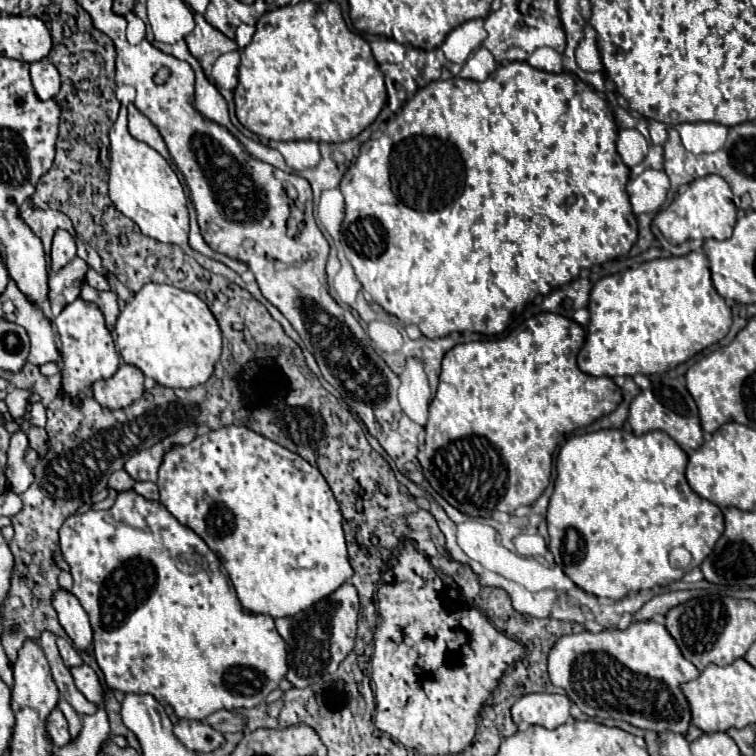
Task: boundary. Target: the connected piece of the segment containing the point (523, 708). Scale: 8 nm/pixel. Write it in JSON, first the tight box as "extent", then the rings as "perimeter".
{"extent":[512,693,572,729],"perimeter":[[[530,693],[520,697],[512,707],[512,719],[516,725],[542,725],[546,729],[556,729],[570,721],[572,701],[558,693]]]}

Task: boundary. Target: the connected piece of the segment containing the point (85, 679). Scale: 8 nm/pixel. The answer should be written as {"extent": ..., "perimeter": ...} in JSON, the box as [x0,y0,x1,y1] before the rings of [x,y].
{"extent":[70,663,102,703],"perimeter":[[[86,663],[80,667],[72,667],[70,669],[72,677],[74,677],[74,685],[78,687],[78,691],[92,703],[100,703],[102,701],[102,685],[98,675],[94,673],[92,667],[88,667]]]}

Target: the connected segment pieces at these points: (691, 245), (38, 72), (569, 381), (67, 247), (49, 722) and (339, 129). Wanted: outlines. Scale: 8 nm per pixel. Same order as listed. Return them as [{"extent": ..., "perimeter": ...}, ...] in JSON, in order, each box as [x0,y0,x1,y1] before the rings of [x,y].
[{"extent":[652,175,736,255],"perimeter":[[[706,175],[688,185],[682,195],[662,209],[652,221],[652,233],[662,241],[662,249],[672,255],[688,255],[690,251],[700,251],[706,239],[730,239],[736,223],[736,205],[732,201],[732,191],[720,175]]]},{"extent":[30,59,60,99],"perimeter":[[[48,59],[30,63],[30,77],[40,99],[52,99],[60,91],[58,69]]]},{"extent":[418,313,622,517],"perimeter":[[[538,313],[538,315],[530,317],[530,319],[526,319],[524,323],[520,323],[516,329],[512,329],[508,335],[504,335],[500,339],[472,341],[472,343],[456,345],[454,349],[450,349],[444,355],[442,373],[440,373],[440,385],[438,385],[434,401],[430,403],[424,449],[418,453],[418,461],[420,461],[422,469],[424,469],[424,477],[428,479],[428,483],[432,485],[432,489],[438,495],[442,495],[452,507],[456,507],[458,511],[462,511],[466,515],[492,517],[496,511],[512,513],[512,511],[516,511],[522,505],[532,505],[544,493],[544,489],[550,483],[552,455],[554,455],[556,447],[560,447],[566,441],[566,437],[570,433],[574,433],[576,429],[582,429],[582,427],[590,425],[592,421],[596,421],[598,417],[602,417],[606,413],[612,413],[622,401],[622,389],[610,377],[592,377],[592,375],[586,375],[586,373],[582,373],[578,369],[576,355],[578,355],[584,339],[586,339],[586,331],[574,319],[566,319],[566,317],[556,315],[556,313]]]},{"extent":[50,229,76,271],"perimeter":[[[58,229],[54,235],[54,243],[52,243],[52,255],[50,255],[50,267],[52,271],[62,269],[64,265],[68,265],[72,259],[76,257],[76,241],[68,231]]]},{"extent":[46,709,70,747],"perimeter":[[[54,709],[48,719],[46,719],[46,733],[50,743],[54,743],[54,747],[62,747],[70,741],[70,733],[68,733],[68,723],[66,717],[62,715],[60,709]]]},{"extent":[234,1,386,141],"perimeter":[[[300,1],[298,5],[284,5],[262,15],[256,23],[252,41],[242,51],[238,73],[238,87],[234,89],[238,121],[252,133],[272,141],[348,141],[374,123],[386,103],[384,75],[372,57],[370,45],[346,27],[342,11],[334,1]]]}]

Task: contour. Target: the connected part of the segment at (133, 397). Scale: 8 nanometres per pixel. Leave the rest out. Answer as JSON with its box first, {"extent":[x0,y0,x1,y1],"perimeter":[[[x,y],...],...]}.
{"extent":[94,365,144,409],"perimeter":[[[122,365],[110,379],[96,381],[94,399],[108,409],[126,409],[144,393],[144,375],[132,365]]]}

